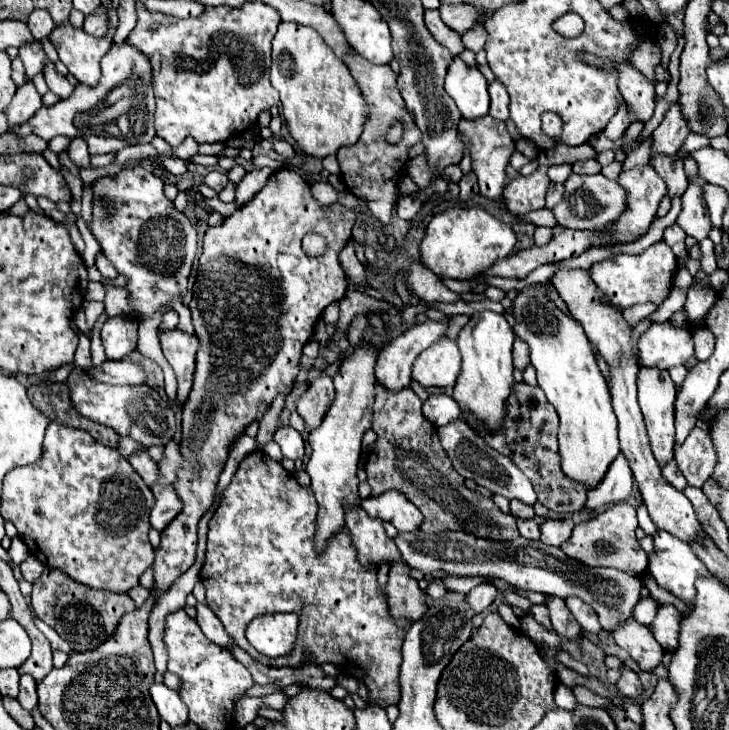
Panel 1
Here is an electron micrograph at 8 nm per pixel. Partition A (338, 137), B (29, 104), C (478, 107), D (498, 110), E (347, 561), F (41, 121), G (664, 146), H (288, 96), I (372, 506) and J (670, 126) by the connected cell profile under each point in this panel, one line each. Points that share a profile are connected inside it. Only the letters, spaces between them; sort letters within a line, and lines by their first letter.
A H
B
C
D
E
F
G J
I

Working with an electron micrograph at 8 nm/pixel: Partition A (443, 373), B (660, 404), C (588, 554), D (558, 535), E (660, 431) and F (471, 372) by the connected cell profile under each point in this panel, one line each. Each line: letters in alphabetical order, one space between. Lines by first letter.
A
B E
C
D
F

